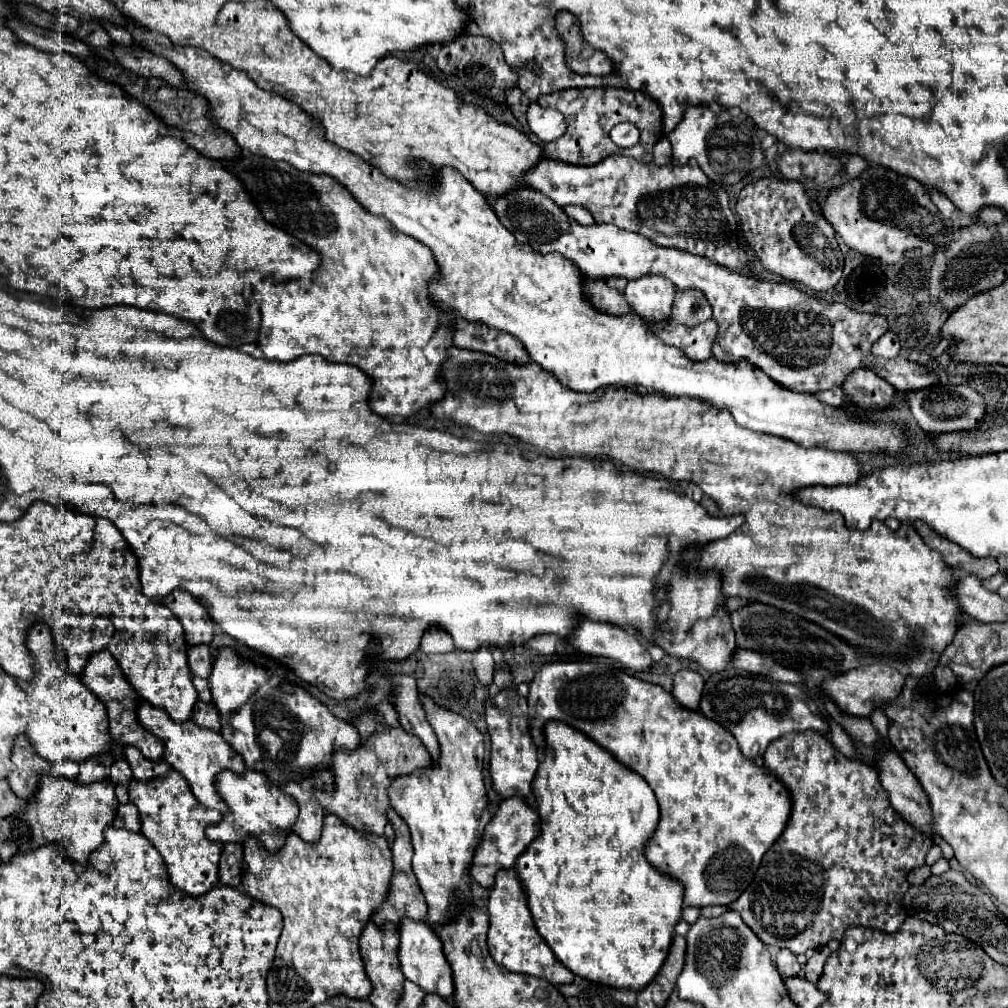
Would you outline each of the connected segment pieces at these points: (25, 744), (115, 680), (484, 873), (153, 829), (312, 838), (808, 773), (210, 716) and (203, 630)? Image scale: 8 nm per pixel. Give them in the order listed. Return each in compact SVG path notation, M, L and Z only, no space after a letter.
M20 734L14 740L12 762L14 762L14 772L6 780L12 788L12 792L22 800L28 800L28 796L34 794L34 788L38 786L38 780L42 774L54 774L54 776L72 778L72 780L78 774L78 764L72 760L64 760L58 764L42 760L34 752L32 744L26 740L24 734Z
M106 650L94 652L88 662L84 672L80 674L82 682L98 696L98 700L106 706L108 712L108 722L110 722L110 738L116 744L122 746L136 746L148 760L160 760L162 752L164 752L164 744L162 740L158 740L154 734L146 732L138 718L136 718L136 704L138 704L138 694L134 692L134 688L130 688L130 684L126 682L126 678L122 676L122 670L118 668L118 662L114 660L114 656Z
M522 798L500 800L492 820L488 822L488 826L482 834L480 844L474 850L474 858L472 858L472 866L470 866L472 878L482 886L492 888L494 886L494 874L502 868L514 866L514 860L526 850L530 840L534 840L538 836L538 828L540 828L538 812L532 806L528 806Z
M176 770L150 782L132 780L128 786L128 798L138 808L142 834L160 852L168 868L170 882L190 896L202 896L210 888L214 888L218 884L218 860L222 852L222 842L206 840L204 828L216 824L222 814L198 804L198 800L190 792L190 786Z
M318 800L314 806L300 806L300 812L292 826L292 832L298 834L306 842L316 842L320 836L322 818L324 818L324 810L318 804Z
M806 730L806 732L802 732L802 734L786 734L786 736L776 738L774 742L770 742L768 748L766 748L766 752L764 752L764 766L766 766L778 780L782 780L782 782L788 786L788 790L790 790L790 794L792 794L792 816L790 816L790 820L788 820L788 826L786 826L786 830L782 832L782 836L780 836L780 838L774 842L774 846L764 854L762 864L760 864L760 868L758 868L758 872L756 872L756 876L754 876L750 888L748 888L734 904L730 904L730 908L736 910L736 912L742 916L742 920L760 936L760 940L762 940L764 944L776 946L776 948L788 948L788 950L792 950L794 954L804 954L808 948L826 946L828 940L832 940L832 938L842 940L842 936L844 936L844 932L846 932L848 926L866 926L866 928L882 928L882 930L886 930L886 932L896 932L896 930L902 926L902 922L906 920L906 916L908 916L908 914L902 910L902 896L904 896L906 890L910 888L906 876L908 876L910 870L914 870L914 868L918 868L918 866L924 864L926 852L930 850L932 842L930 842L930 838L928 838L926 834L922 834L922 832L918 832L916 828L912 828L912 826L892 808L890 798L886 796L886 790L878 784L878 772L876 772L872 766L868 766L868 764L864 764L864 762L860 762L860 760L856 760L856 758L844 756L840 750L834 748L834 744L832 744L824 734L820 734L820 732L816 732L816 730Z
M198 700L192 710L192 722L202 728L210 728L210 730L220 732L220 714L212 702Z
M182 620L188 644L210 644L214 640L212 620Z

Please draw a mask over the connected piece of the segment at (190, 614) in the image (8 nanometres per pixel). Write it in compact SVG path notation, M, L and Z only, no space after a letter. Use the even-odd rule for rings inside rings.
M174 590L166 598L162 598L162 604L172 610L176 618L206 618L206 608L194 600L194 596L186 590Z

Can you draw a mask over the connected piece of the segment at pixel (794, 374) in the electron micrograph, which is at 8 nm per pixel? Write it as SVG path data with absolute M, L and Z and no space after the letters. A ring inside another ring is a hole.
M530 186L502 194L490 206L518 242L530 244L542 254L560 252L588 278L622 276L634 280L638 276L658 274L668 278L676 288L700 288L720 326L712 348L714 356L726 362L746 358L774 382L794 392L816 392L840 386L842 380L860 366L862 358L870 354L872 344L888 330L888 320L882 314L860 314L846 304L808 296L788 284L742 276L712 260L678 248L658 246L646 240L646 236L614 228L612 224L582 226L556 202Z

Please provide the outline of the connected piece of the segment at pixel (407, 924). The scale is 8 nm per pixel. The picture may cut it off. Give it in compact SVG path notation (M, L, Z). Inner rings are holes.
M404 918L398 924L398 938L400 938L400 946L398 946L398 960L402 966L402 972L408 980L412 980L414 984L418 984L424 992L428 994L440 994L442 998L448 998L454 992L452 986L452 972L448 966L448 960L444 958L442 952L442 944L438 940L438 936L434 934L434 930L430 928L430 924L426 924L424 920L410 920Z

